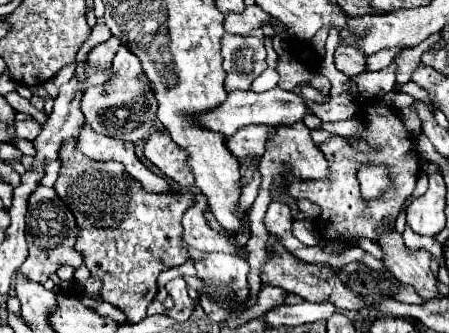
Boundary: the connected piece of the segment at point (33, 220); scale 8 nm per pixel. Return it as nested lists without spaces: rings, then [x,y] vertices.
[[[37,187],[35,193],[29,199],[29,211],[27,211],[27,243],[29,243],[29,257],[21,265],[21,273],[35,283],[47,281],[51,273],[55,273],[61,265],[83,265],[81,253],[73,249],[73,241],[77,237],[77,225],[73,213],[67,209],[67,205],[57,197],[55,189],[51,187]]]

